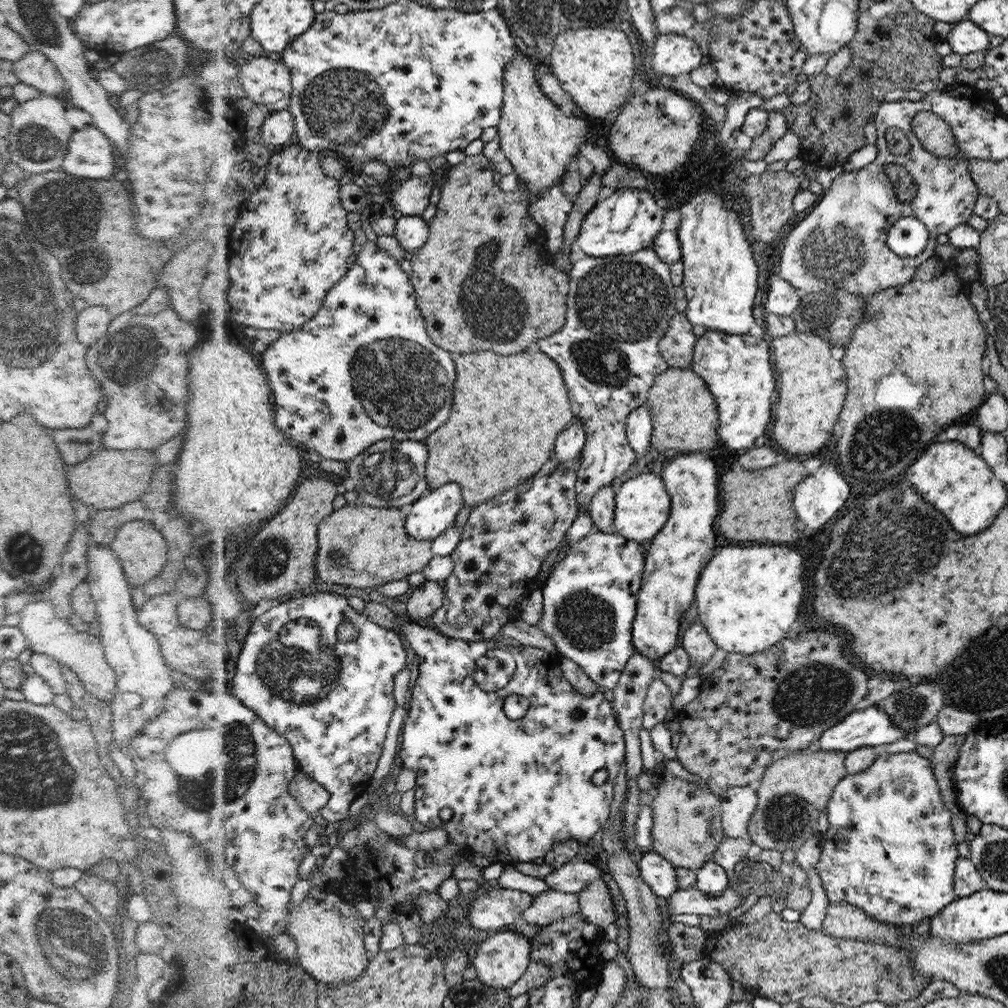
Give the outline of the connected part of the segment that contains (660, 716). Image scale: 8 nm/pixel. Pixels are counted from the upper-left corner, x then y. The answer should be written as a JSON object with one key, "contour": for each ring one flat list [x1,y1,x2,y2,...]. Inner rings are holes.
{"contour":[[656,676,654,683,650,685,646,695,644,695,643,728,650,731,657,724,665,722,671,715,672,702,673,695,668,686]]}

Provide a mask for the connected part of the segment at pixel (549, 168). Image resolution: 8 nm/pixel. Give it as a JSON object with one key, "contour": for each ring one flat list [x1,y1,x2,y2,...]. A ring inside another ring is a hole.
{"contour":[[522,51,510,61,505,72,504,106,501,108,501,120,498,123,500,149,514,167,514,175,522,181,528,199,536,200,548,189,560,184,570,158,578,154,586,134,582,134,580,118,564,118,558,106,548,100,540,90,537,81,536,60,524,55]]}

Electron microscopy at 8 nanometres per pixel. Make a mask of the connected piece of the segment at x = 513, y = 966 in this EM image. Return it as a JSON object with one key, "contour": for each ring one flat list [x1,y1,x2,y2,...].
{"contour":[[510,927,493,932,491,937,480,942,477,951,472,953,471,964,476,969,477,979,492,988,508,990,525,973,532,962,532,948,532,941,510,930]]}

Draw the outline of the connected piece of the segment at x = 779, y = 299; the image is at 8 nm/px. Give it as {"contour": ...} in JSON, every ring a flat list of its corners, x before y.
{"contour":[[776,276,770,282,764,308,770,314,777,314,778,316,791,315,798,308,802,295,801,291,794,289,788,281]]}

